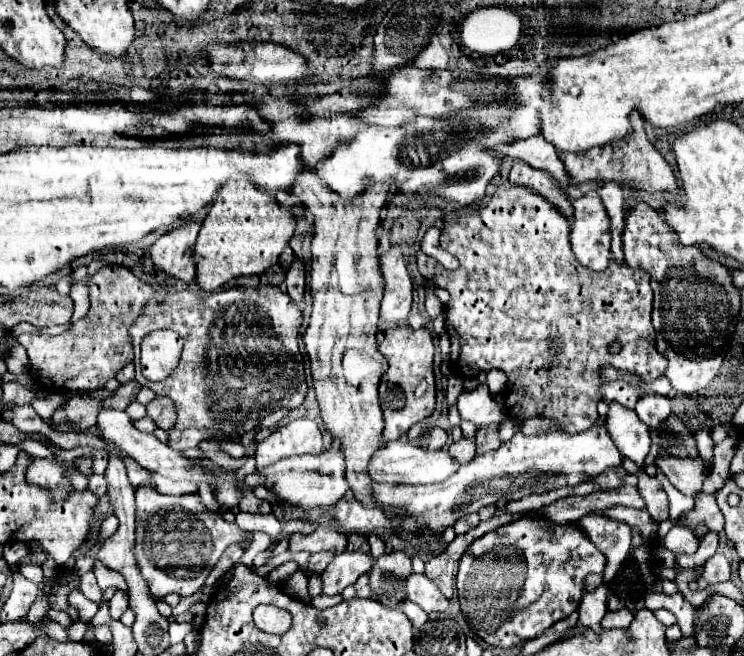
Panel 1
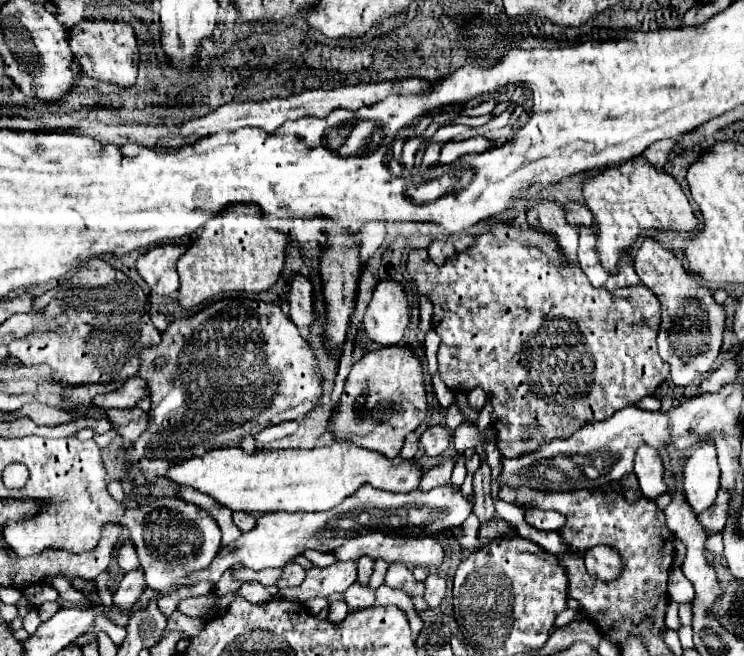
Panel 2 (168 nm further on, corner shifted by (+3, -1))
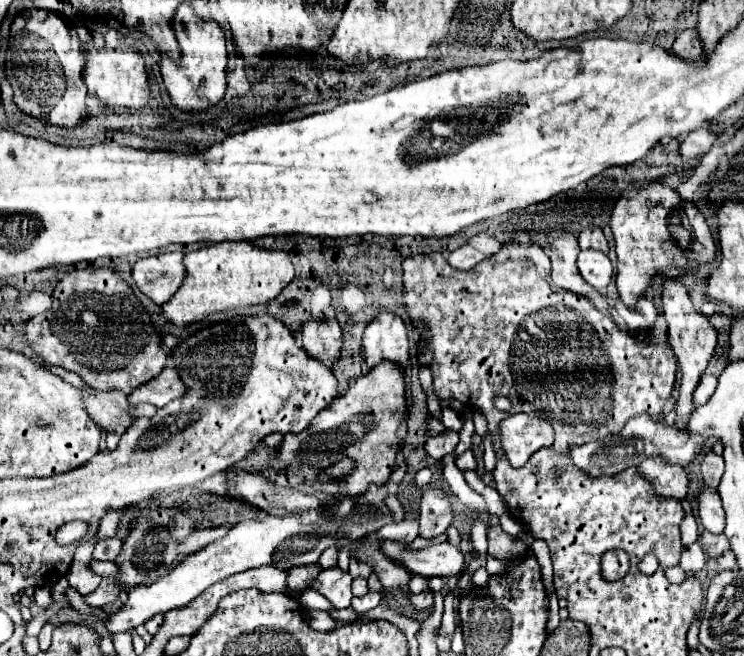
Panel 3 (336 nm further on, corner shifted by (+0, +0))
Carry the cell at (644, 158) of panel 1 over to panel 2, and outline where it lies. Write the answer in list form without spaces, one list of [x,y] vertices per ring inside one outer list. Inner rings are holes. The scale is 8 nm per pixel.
[[[635,157],[623,165],[603,169],[603,173],[587,179],[583,185],[583,197],[597,219],[597,251],[609,273],[617,271],[621,255],[631,251],[637,239],[653,237],[649,235],[653,231],[691,235],[699,229],[699,221],[681,185],[669,173],[659,173],[645,157]]]

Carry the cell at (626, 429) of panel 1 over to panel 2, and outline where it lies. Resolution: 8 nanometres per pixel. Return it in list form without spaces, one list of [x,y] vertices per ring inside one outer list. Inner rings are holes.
[[[641,445],[637,449],[633,471],[639,479],[639,487],[645,497],[655,499],[655,497],[669,491],[669,487],[665,483],[665,467],[663,467],[661,455],[657,451],[653,451],[651,447]]]

